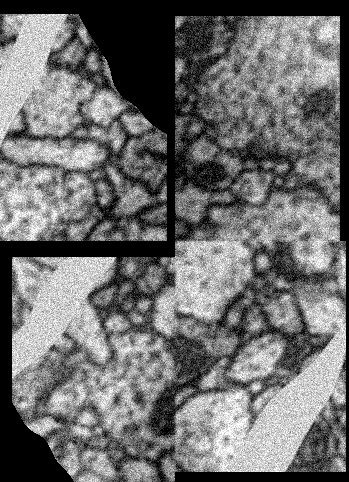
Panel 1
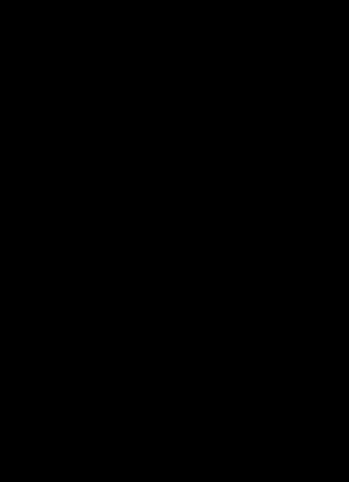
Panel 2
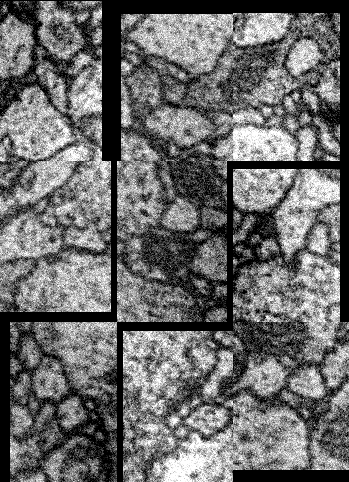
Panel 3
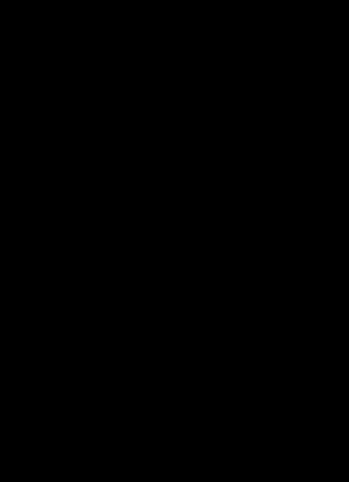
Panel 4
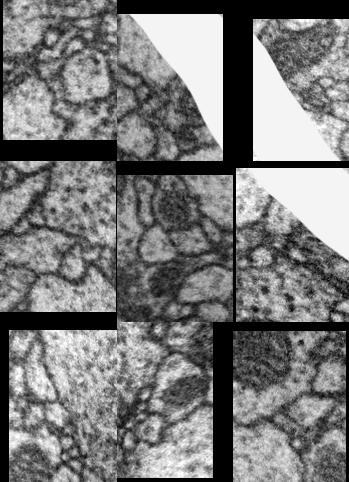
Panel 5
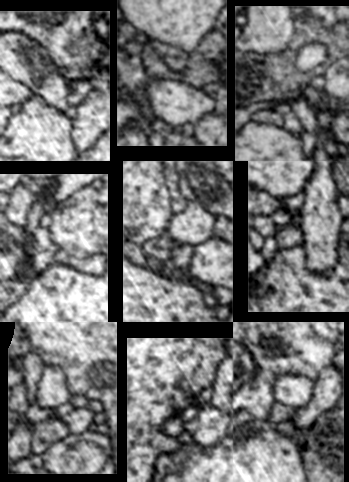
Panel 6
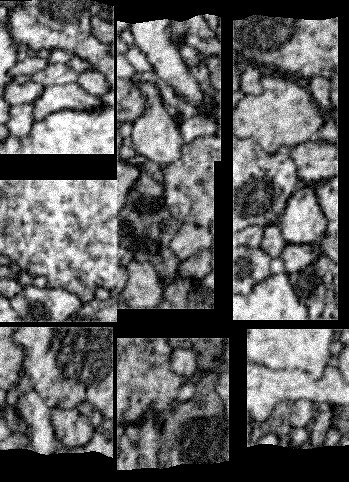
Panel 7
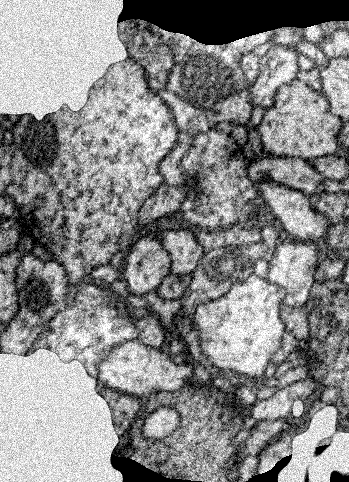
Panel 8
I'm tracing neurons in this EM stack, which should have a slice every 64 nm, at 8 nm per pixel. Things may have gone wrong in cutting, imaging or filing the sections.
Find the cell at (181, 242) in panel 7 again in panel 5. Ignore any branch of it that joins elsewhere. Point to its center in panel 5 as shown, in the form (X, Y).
(154, 247)

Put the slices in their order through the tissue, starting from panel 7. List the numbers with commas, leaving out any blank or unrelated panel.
7, 5, 3, 1, 6, 8

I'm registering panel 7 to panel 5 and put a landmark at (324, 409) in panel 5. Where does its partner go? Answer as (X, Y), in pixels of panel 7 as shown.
(30, 419)

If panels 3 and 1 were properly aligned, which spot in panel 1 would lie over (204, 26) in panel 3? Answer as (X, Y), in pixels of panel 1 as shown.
(185, 280)

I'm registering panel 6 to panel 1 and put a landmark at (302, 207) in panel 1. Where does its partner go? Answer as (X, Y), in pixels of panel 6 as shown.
(180, 477)

